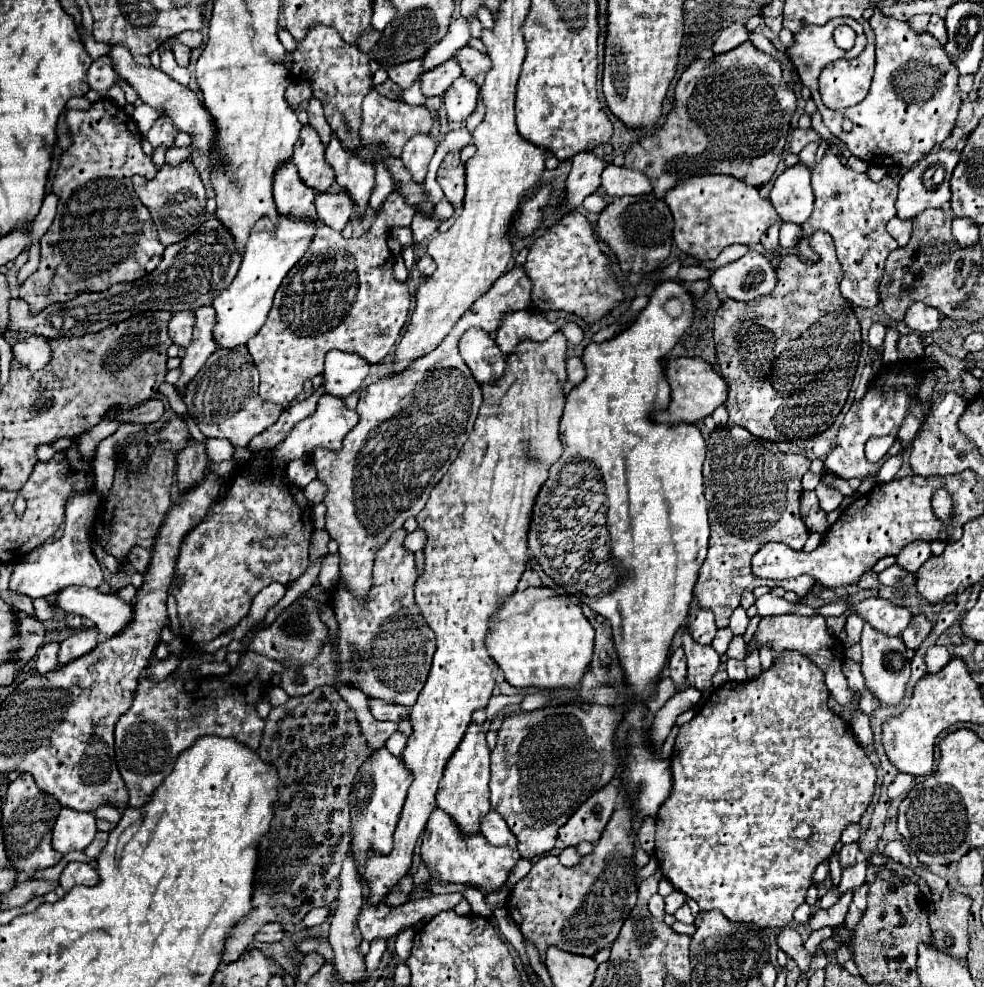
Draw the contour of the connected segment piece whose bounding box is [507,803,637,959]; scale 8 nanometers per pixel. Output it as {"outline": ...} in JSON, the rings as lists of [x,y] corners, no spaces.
{"outline":[[[621,803],[607,823],[601,839],[595,843],[593,853],[585,855],[579,865],[565,867],[555,855],[543,855],[533,863],[531,871],[515,883],[507,901],[511,919],[521,929],[523,937],[531,939],[545,957],[549,945],[557,945],[563,951],[591,957],[603,947],[611,947],[619,929],[635,907],[637,879],[631,841],[633,817],[629,805]]]}

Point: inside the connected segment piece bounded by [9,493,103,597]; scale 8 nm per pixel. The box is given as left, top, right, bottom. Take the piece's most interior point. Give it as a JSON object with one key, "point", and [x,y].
{"point":[70,560]}

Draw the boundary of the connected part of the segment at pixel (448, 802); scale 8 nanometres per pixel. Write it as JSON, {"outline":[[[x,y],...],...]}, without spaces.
{"outline":[[[471,723],[457,751],[445,765],[443,779],[437,791],[437,807],[451,815],[453,823],[459,827],[461,835],[477,835],[485,813],[489,813],[489,747],[485,743],[483,727]]]}

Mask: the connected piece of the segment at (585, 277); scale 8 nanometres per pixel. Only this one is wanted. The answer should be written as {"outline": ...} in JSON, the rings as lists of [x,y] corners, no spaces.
{"outline":[[[579,211],[567,213],[531,245],[525,261],[525,273],[533,281],[531,311],[537,313],[561,309],[565,313],[575,313],[585,323],[595,323],[623,299],[623,291],[617,287],[613,273],[609,271],[609,261],[601,253],[597,237],[585,215]]]}

